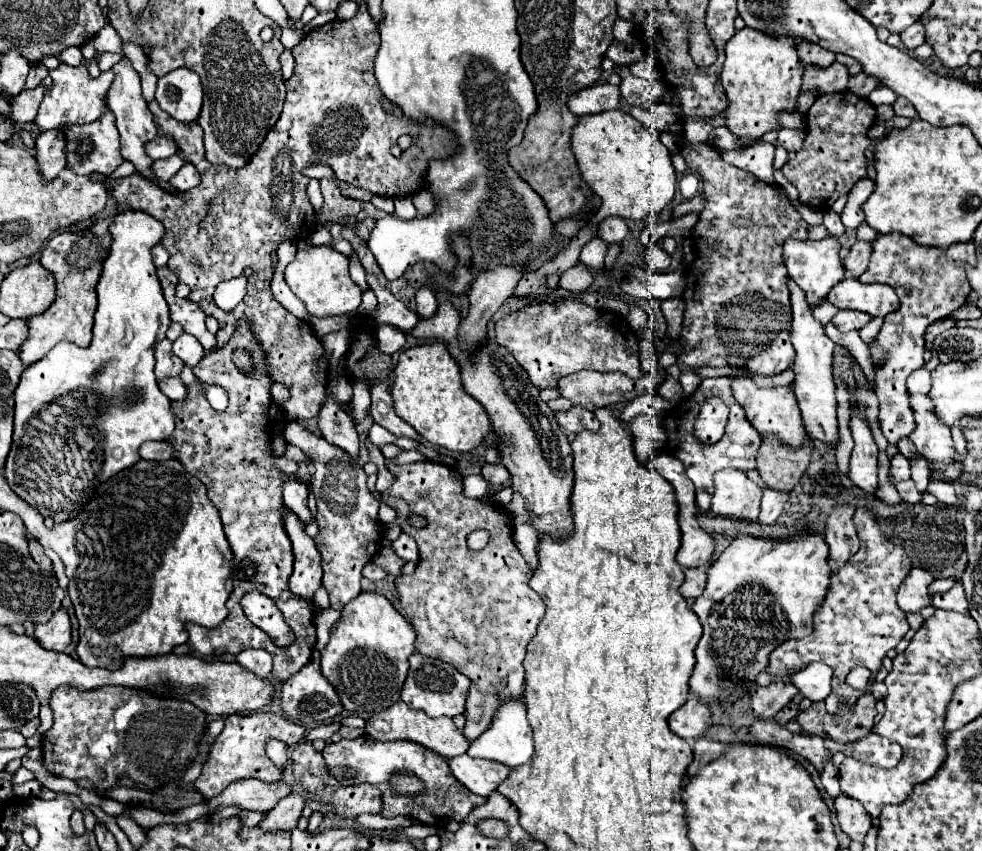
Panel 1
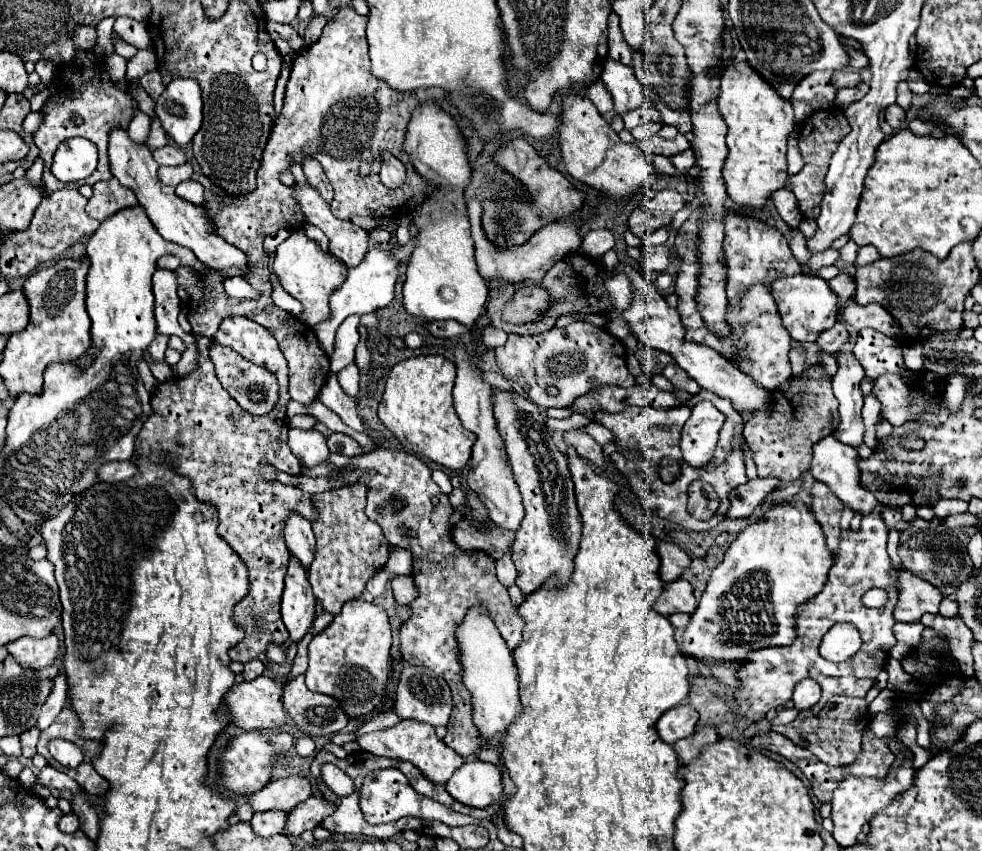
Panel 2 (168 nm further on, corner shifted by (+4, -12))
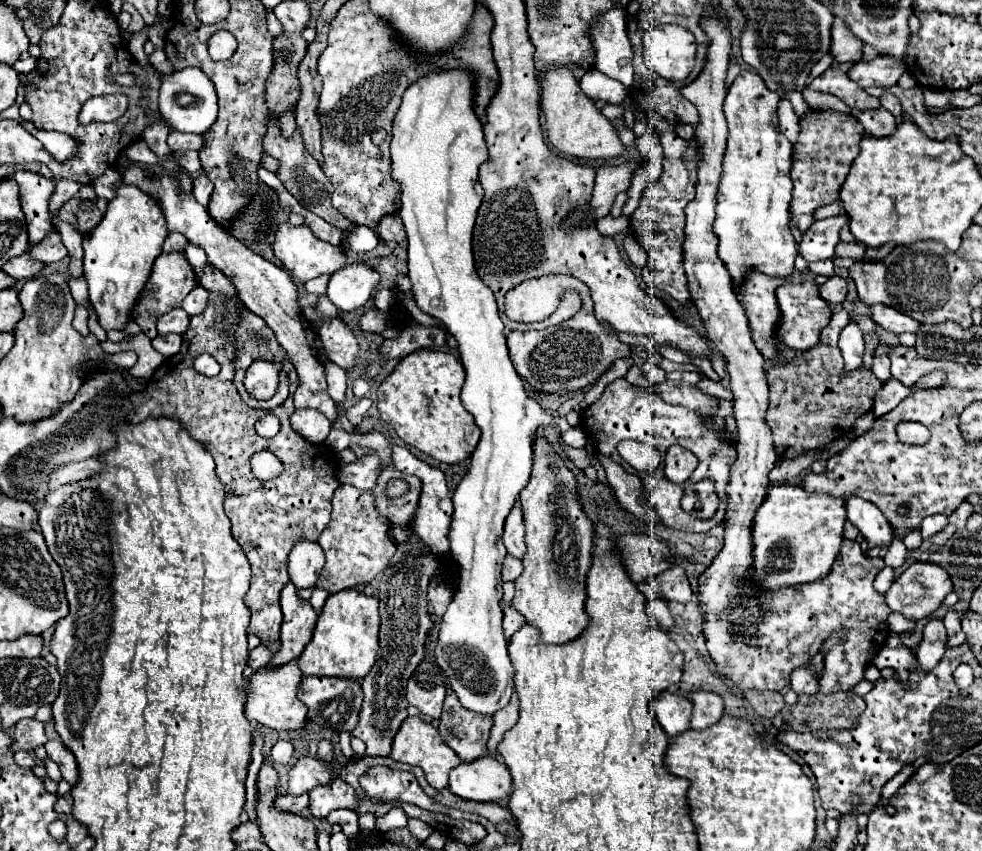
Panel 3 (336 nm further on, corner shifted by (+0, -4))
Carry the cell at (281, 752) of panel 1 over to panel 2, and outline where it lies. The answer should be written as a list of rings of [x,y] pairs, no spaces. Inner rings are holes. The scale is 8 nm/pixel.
[[[288,776],[282,780],[268,782],[260,792],[250,794],[246,800],[254,812],[286,810],[290,812],[296,804],[312,796],[312,784],[304,776]]]

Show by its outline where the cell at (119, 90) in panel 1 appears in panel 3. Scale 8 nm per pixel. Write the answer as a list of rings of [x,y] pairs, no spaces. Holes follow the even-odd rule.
[[[122,156],[118,160],[116,168],[122,174],[124,184],[138,186],[140,190],[150,194],[158,202],[160,210],[166,216],[168,230],[170,232],[180,232],[188,238],[190,244],[200,246],[206,252],[208,262],[212,266],[216,266],[218,270],[222,270],[232,280],[232,284],[236,286],[238,298],[246,304],[246,308],[252,310],[254,314],[258,314],[260,318],[264,318],[266,324],[270,328],[274,328],[280,346],[288,352],[292,364],[296,366],[298,378],[300,378],[298,390],[294,392],[296,408],[298,410],[300,408],[314,408],[314,410],[322,412],[330,422],[334,422],[336,414],[338,414],[338,406],[334,404],[334,400],[330,398],[330,394],[326,390],[324,366],[312,356],[308,340],[304,336],[304,322],[302,322],[302,312],[300,312],[300,306],[298,306],[298,288],[292,282],[292,278],[288,276],[288,272],[284,272],[284,268],[278,268],[276,264],[268,262],[266,258],[254,254],[228,228],[218,224],[210,216],[206,206],[198,204],[196,198],[192,196],[192,178],[186,172],[170,174],[160,164],[152,164],[152,166],[138,164],[138,162],[128,160],[126,156]]]

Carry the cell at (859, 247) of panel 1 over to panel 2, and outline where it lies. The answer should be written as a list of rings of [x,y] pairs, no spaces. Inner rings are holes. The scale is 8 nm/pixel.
[[[838,274],[836,278],[828,280],[828,286],[832,286],[832,292],[844,302],[844,300],[852,298],[854,288],[856,288],[856,282],[854,282],[854,278],[848,276],[848,274]]]

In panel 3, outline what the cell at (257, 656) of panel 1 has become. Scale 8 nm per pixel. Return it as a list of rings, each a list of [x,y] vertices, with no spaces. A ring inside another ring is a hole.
[[[260,644],[260,646],[256,646],[256,648],[250,652],[248,666],[250,666],[252,670],[258,670],[258,668],[264,668],[264,666],[268,666],[268,664],[270,664],[270,660],[272,660],[272,654],[270,654],[270,650],[268,650],[264,644]]]

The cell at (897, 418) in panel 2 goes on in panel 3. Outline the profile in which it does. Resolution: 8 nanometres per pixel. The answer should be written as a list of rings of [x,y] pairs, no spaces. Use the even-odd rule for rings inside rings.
[[[880,356],[880,360],[874,360],[872,372],[882,384],[886,384],[892,378],[892,374],[890,374],[890,358],[888,356]]]

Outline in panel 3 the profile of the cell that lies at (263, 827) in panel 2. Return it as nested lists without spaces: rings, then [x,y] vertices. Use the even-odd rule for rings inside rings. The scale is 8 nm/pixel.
[[[304,794],[304,796],[278,796],[274,800],[274,806],[282,812],[300,814],[308,806],[308,794]]]

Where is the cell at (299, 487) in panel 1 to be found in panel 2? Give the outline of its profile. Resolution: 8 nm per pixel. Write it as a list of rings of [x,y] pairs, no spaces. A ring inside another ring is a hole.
[[[292,514],[286,522],[286,544],[290,554],[300,562],[302,568],[308,568],[308,564],[312,564],[312,556],[316,550],[316,538],[312,532],[312,524],[308,524],[308,520],[304,520],[298,514]]]

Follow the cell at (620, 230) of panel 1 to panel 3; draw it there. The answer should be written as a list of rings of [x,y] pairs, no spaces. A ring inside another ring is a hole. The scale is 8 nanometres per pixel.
[[[604,216],[596,222],[596,228],[602,236],[614,236],[618,232],[624,232],[626,234],[626,226],[628,226],[628,220],[624,216],[620,216],[618,220],[612,218],[612,216]]]

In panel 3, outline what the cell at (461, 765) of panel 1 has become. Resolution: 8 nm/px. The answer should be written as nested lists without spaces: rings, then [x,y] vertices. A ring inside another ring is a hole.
[[[484,756],[472,762],[462,762],[458,768],[450,772],[450,786],[448,786],[456,796],[466,798],[466,800],[476,800],[476,802],[498,802],[506,798],[512,790],[512,778],[504,762],[498,762],[494,756]]]

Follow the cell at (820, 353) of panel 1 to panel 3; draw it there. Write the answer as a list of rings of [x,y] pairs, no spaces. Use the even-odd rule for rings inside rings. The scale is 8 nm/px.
[[[846,496],[844,500],[846,500],[848,520],[862,532],[870,548],[888,546],[892,542],[890,524],[874,502],[864,500],[860,496]]]

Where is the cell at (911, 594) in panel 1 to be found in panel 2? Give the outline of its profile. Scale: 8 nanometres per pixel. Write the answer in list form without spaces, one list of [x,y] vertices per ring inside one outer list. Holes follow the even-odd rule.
[[[902,570],[898,574],[898,604],[894,618],[898,622],[918,622],[922,614],[938,614],[942,592],[920,576]]]

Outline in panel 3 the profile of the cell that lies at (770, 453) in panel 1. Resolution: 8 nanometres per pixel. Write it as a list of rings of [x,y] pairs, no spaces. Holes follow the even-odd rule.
[[[816,344],[786,364],[770,366],[766,378],[770,390],[766,424],[772,430],[774,450],[780,458],[798,458],[810,448],[816,450],[848,434],[856,416],[870,410],[874,394],[882,388],[876,376],[864,366],[844,376],[840,350],[826,344]]]

